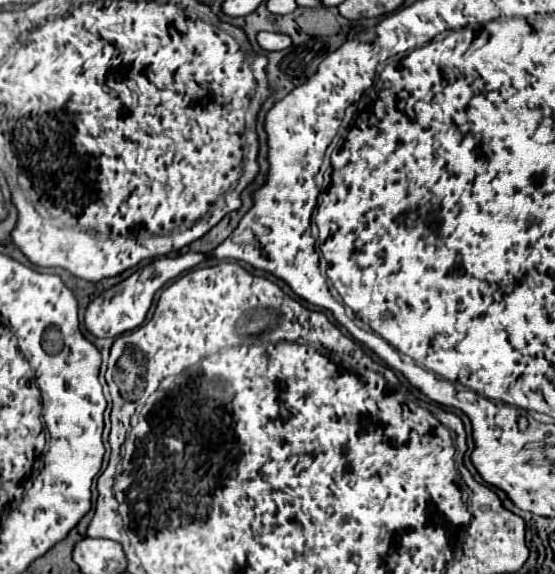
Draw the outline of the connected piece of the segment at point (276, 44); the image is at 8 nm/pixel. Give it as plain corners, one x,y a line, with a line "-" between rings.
261,31
257,35
257,41
265,51
281,51
281,49
287,49
291,45
289,35
285,35
285,33
269,33
269,31

